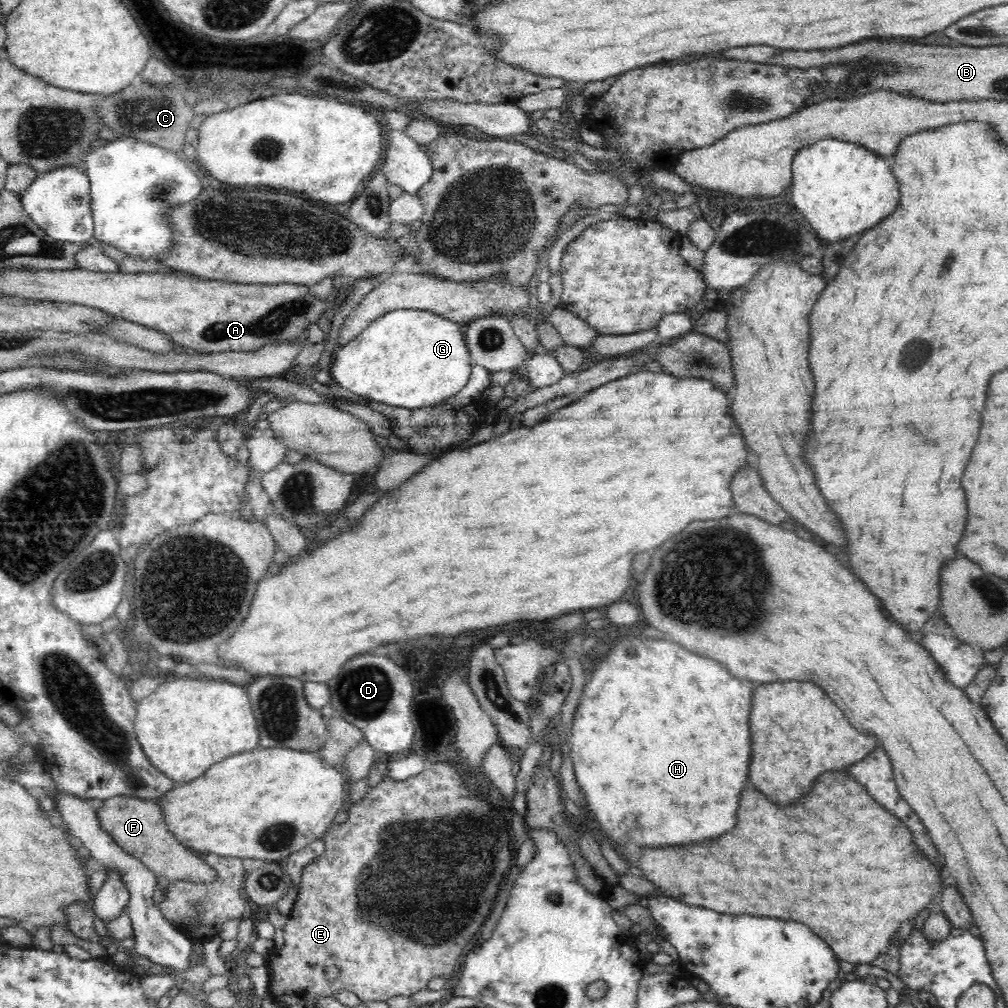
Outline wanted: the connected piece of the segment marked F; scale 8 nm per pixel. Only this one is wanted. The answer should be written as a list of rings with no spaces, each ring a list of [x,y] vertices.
[[[113,797],[104,800],[97,812],[101,827],[124,851],[142,861],[159,880],[186,880],[195,884],[210,884],[218,880],[218,873],[192,850],[184,847],[176,835],[170,833],[158,800],[132,797]]]

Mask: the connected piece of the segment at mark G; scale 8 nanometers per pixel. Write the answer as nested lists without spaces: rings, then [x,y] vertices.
[[[400,309],[393,310],[383,314],[381,318],[374,320],[364,332],[360,332],[358,336],[350,339],[345,345],[338,347],[336,351],[336,357],[334,358],[334,363],[330,364],[328,367],[330,374],[334,382],[340,384],[345,389],[355,395],[359,395],[370,402],[383,403],[390,406],[402,407],[407,409],[421,409],[424,407],[430,407],[444,403],[447,399],[455,396],[463,390],[469,381],[471,376],[471,368],[473,367],[471,362],[471,356],[468,352],[468,347],[466,346],[465,326],[460,323],[453,322],[448,318],[443,318],[439,314],[430,312],[429,310],[416,310],[416,309]]]

